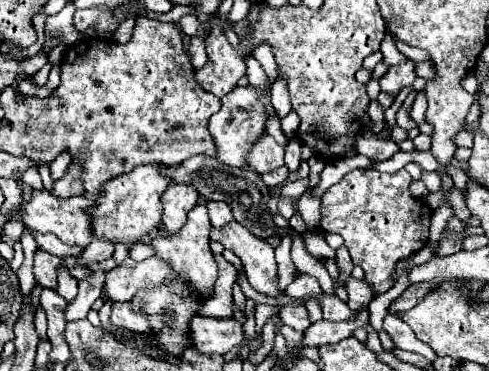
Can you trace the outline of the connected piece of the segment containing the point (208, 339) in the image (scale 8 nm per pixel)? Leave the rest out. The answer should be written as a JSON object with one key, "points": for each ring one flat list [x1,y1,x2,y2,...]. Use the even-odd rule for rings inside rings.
{"points":[[194,315,190,321,190,331,188,331,190,347,204,353,204,355,224,355,232,349,244,349,248,353,254,353,262,347,262,339,252,337,246,339,242,323,236,319,206,319]]}

